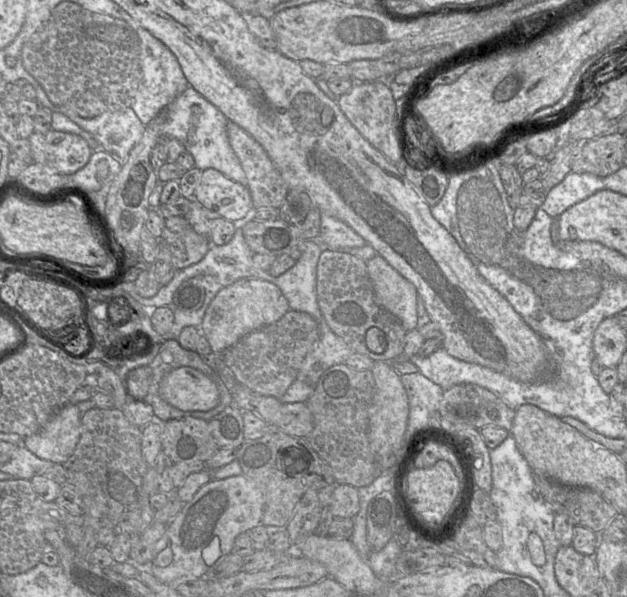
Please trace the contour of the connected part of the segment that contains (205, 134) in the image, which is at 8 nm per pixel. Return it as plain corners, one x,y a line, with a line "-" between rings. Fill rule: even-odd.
188,86
158,115
158,118
162,120
162,136
179,140
194,157
195,167
201,170
214,168
238,183
247,184
240,160
228,139
229,120
194,88

